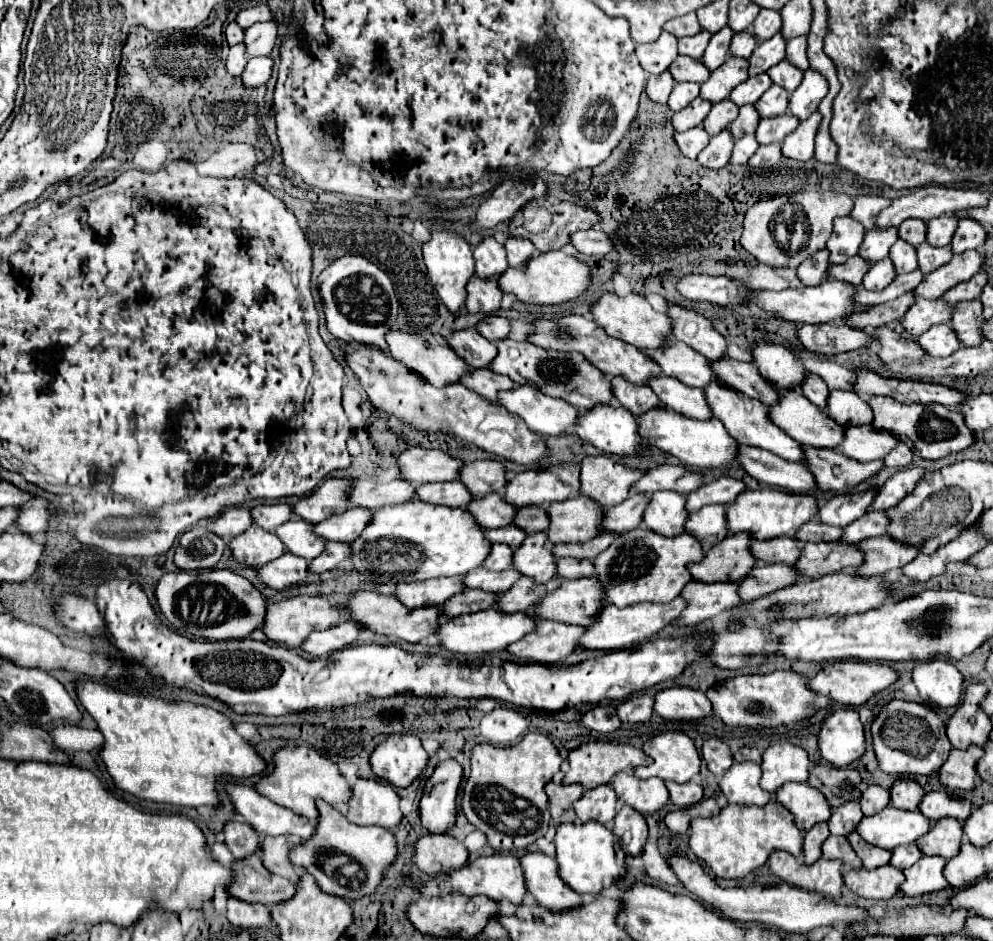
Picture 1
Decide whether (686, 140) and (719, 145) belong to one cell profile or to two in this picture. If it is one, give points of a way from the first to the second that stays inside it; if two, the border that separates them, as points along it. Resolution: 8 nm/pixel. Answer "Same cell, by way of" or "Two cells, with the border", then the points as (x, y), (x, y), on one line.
Two cells, with the border (697, 159), (697, 157), (702, 153), (702, 150), (704, 150), (704, 148), (706, 148), (706, 146), (709, 144), (711, 137)

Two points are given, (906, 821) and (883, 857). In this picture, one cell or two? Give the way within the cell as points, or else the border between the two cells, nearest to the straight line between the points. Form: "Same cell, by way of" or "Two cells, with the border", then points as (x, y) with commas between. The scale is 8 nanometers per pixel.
Two cells, with the border (856, 831), (867, 843), (874, 844), (874, 846), (883, 848), (884, 850), (891, 851)

